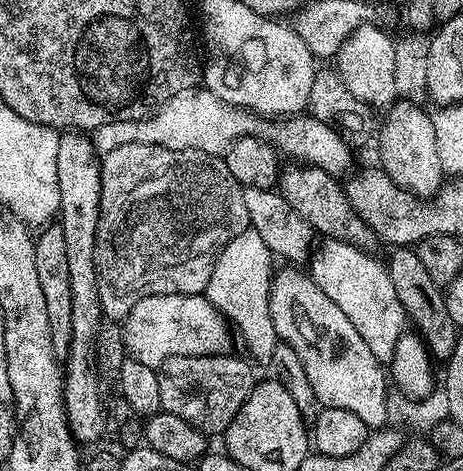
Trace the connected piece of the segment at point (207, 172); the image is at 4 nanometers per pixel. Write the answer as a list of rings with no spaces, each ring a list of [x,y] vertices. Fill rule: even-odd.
[[[134,143],[106,152],[100,165],[102,191],[98,209],[98,235],[94,245],[96,268],[118,272],[118,264],[122,272],[134,272],[138,288],[142,288],[144,292],[144,298],[157,294],[202,294],[212,276],[218,253],[230,243],[230,234],[238,236],[242,223],[250,221],[247,212],[242,211],[241,202],[237,201],[243,187],[238,185],[232,172],[228,172],[225,161],[218,156],[199,156],[197,153]],[[194,196],[196,204],[198,198],[214,198],[214,250],[186,250],[186,214],[190,214],[190,208],[194,208],[194,200],[190,200]]]

